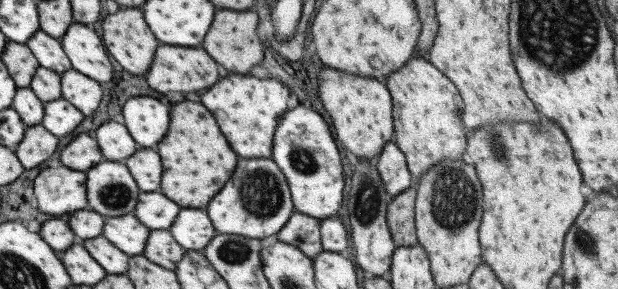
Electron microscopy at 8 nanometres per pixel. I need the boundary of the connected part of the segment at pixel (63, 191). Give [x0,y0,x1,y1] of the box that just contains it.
[33,167,86,218]

